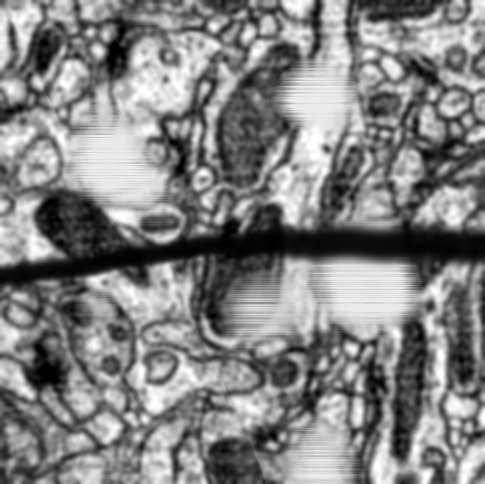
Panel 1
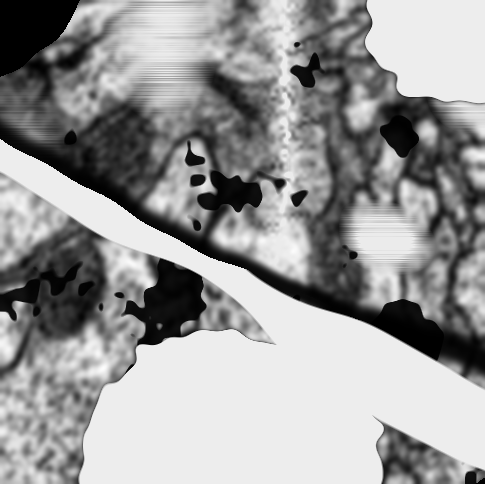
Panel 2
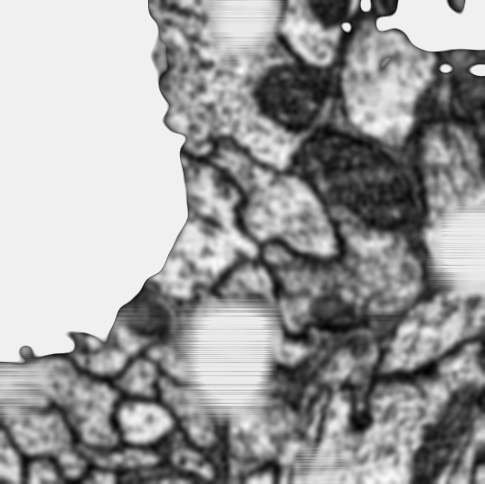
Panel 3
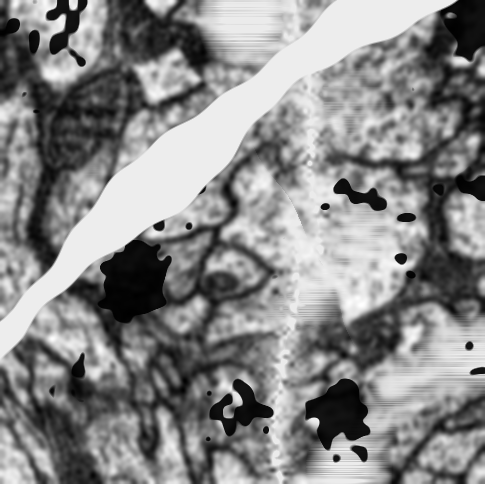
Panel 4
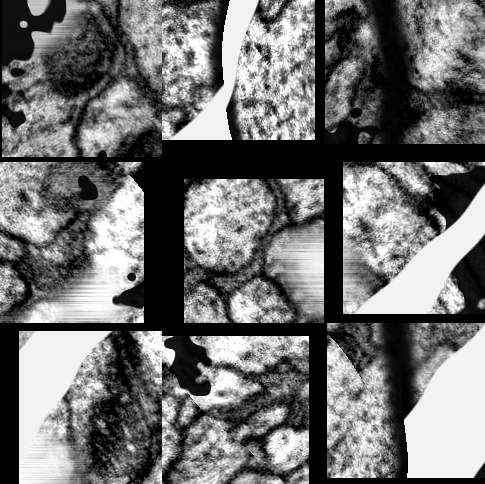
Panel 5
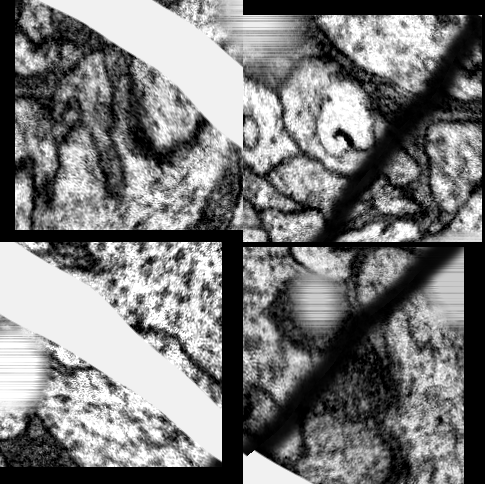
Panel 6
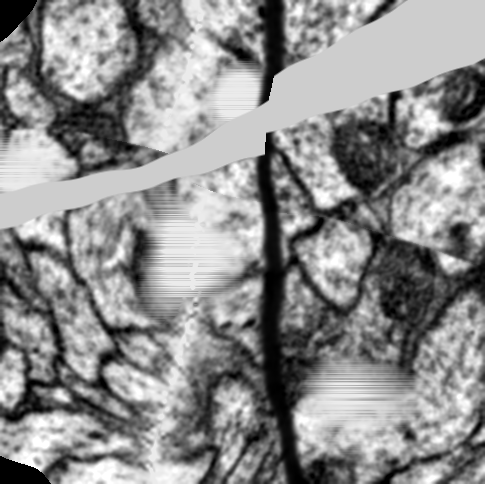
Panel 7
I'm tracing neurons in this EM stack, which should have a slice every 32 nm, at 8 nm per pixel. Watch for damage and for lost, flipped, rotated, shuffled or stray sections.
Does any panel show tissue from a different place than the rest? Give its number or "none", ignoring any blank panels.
1

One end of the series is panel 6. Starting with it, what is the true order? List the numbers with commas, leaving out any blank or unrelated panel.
6, 3, 4, 7, 2, 5

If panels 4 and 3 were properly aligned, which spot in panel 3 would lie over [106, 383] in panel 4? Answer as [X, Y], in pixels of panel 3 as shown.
[402, 374]

